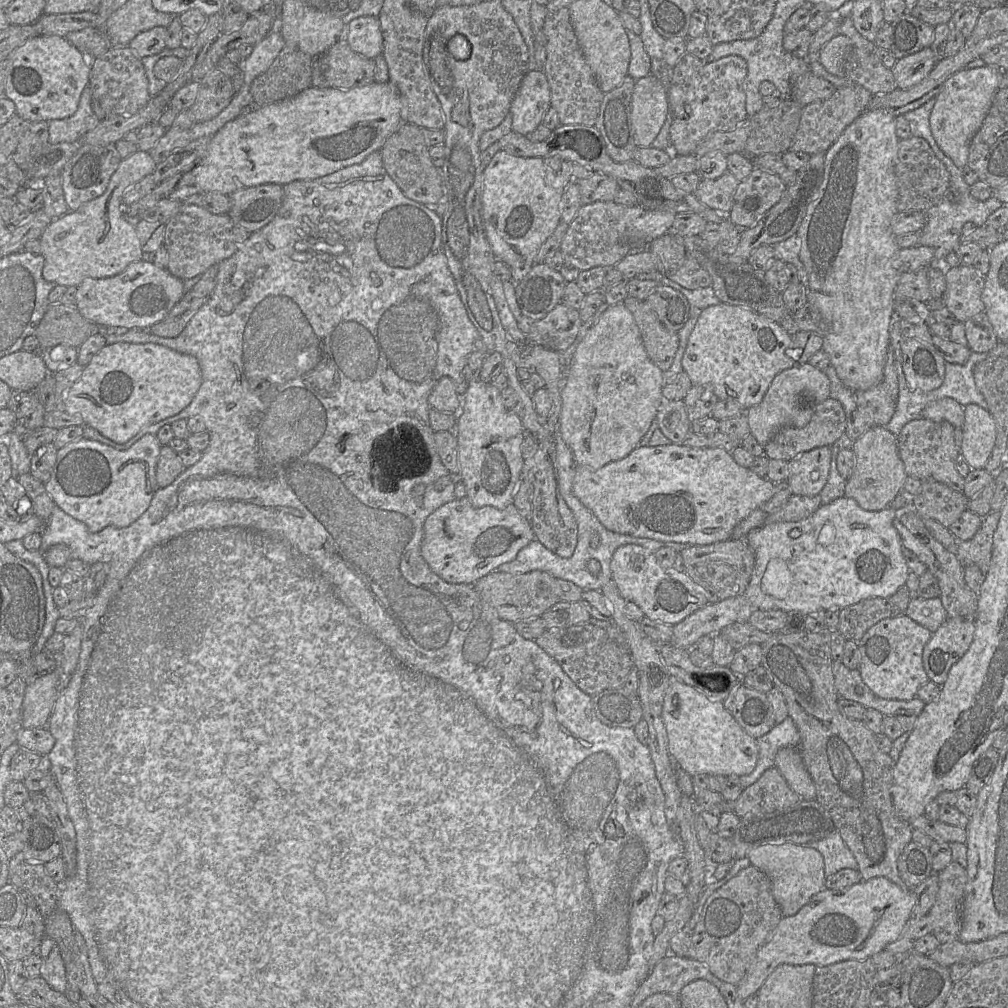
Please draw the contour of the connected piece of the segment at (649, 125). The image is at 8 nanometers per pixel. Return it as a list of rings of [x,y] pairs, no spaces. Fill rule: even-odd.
[[[649,75],[635,81],[631,118],[636,147],[649,147],[669,113],[666,87]]]

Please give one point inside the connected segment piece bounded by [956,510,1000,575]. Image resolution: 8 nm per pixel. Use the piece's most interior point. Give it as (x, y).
(977, 551)

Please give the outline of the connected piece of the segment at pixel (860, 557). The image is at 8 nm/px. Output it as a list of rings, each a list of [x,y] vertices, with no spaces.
[[[848,497],[821,505],[812,515],[796,522],[775,522],[752,529],[744,540],[755,556],[754,571],[746,591],[737,597],[708,603],[673,626],[670,644],[690,650],[700,638],[720,633],[736,622],[743,606],[755,610],[782,610],[804,615],[820,610],[842,609],[872,597],[889,597],[905,585],[909,569],[902,555],[901,538],[893,525],[895,509],[868,511]]]

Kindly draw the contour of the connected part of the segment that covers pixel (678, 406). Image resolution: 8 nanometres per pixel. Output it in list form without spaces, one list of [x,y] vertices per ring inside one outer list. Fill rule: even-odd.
[[[683,400],[663,401],[658,409],[656,421],[658,429],[671,443],[683,444],[691,431],[691,422]]]

